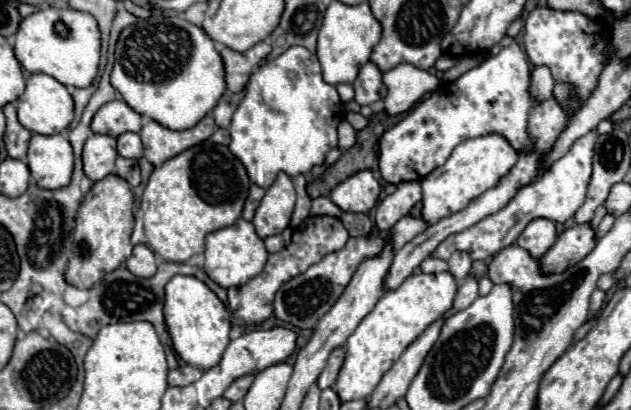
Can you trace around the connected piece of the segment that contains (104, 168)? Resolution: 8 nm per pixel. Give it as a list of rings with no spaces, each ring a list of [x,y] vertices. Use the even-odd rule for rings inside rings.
[[[92,135],[84,145],[84,173],[92,181],[100,181],[114,173],[116,161],[116,139],[110,135]]]

